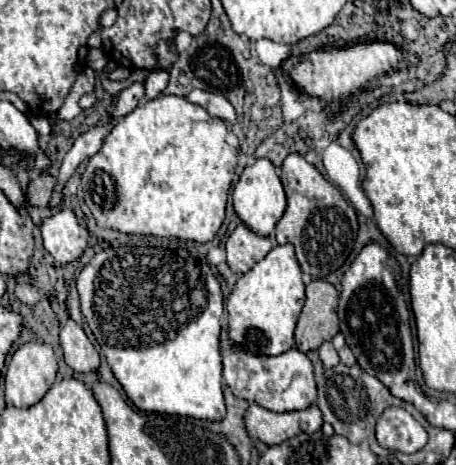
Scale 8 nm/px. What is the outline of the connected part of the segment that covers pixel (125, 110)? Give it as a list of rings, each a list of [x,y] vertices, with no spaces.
[[[134,82],[130,88],[126,88],[126,90],[120,92],[118,102],[116,102],[114,110],[112,110],[112,116],[118,120],[118,118],[130,114],[138,106],[138,102],[142,98],[146,98],[144,96],[144,82]]]

